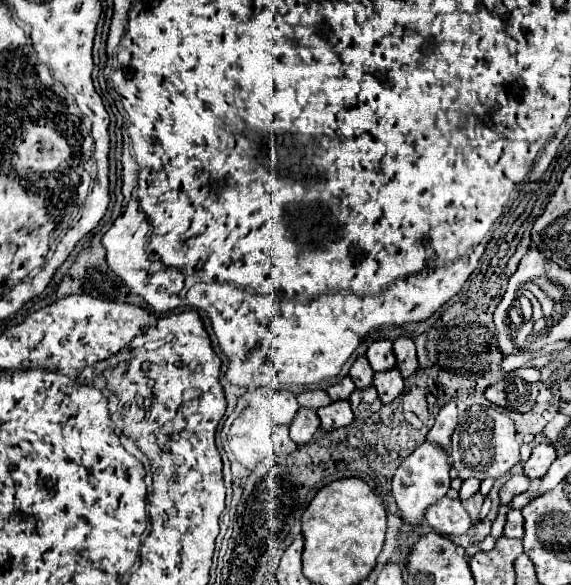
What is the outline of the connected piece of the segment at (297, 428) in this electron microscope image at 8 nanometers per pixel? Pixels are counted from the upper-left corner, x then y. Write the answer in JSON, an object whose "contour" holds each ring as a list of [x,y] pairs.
{"contour":[[[300,407],[298,413],[294,415],[292,423],[290,423],[290,437],[298,445],[304,445],[304,443],[308,443],[312,439],[312,435],[316,433],[318,427],[320,427],[320,419],[318,419],[316,411]]]}

